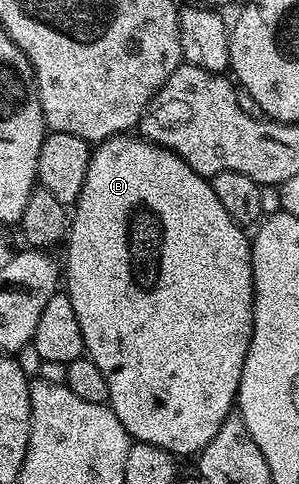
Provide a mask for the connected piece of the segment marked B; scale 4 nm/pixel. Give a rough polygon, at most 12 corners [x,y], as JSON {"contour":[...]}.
{"contour":[[93,147],[64,292],[134,442],[236,406],[251,239],[179,154]]}

